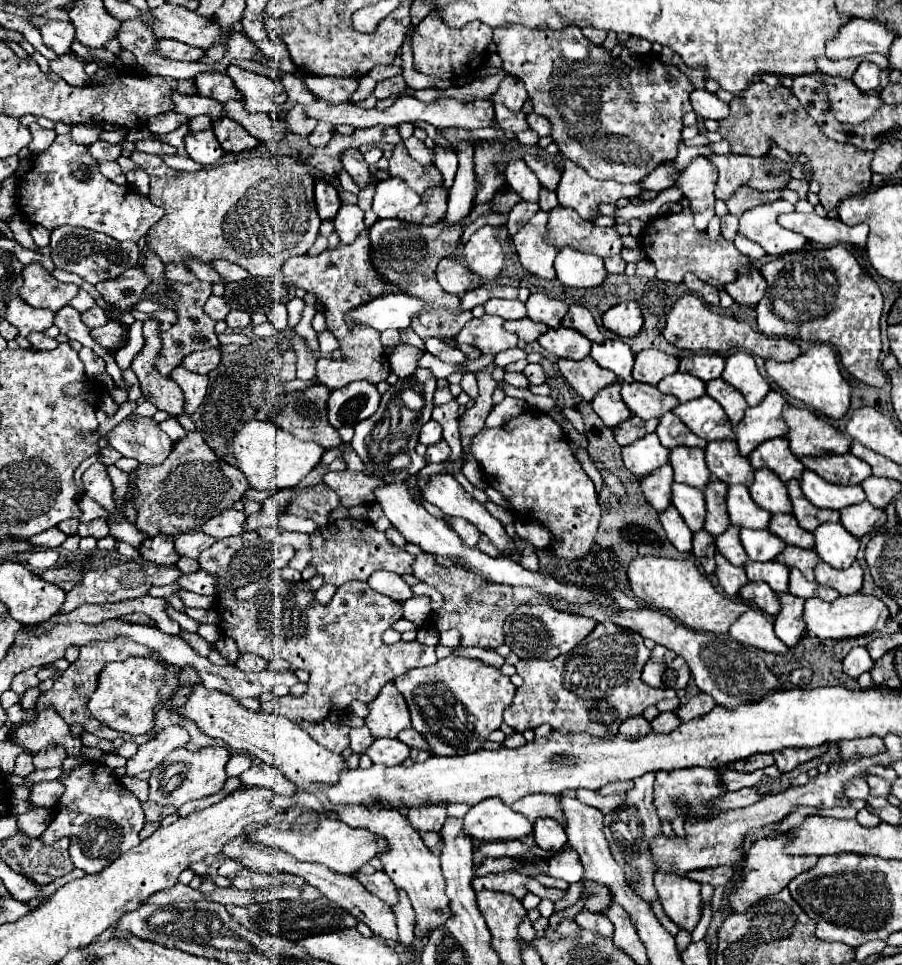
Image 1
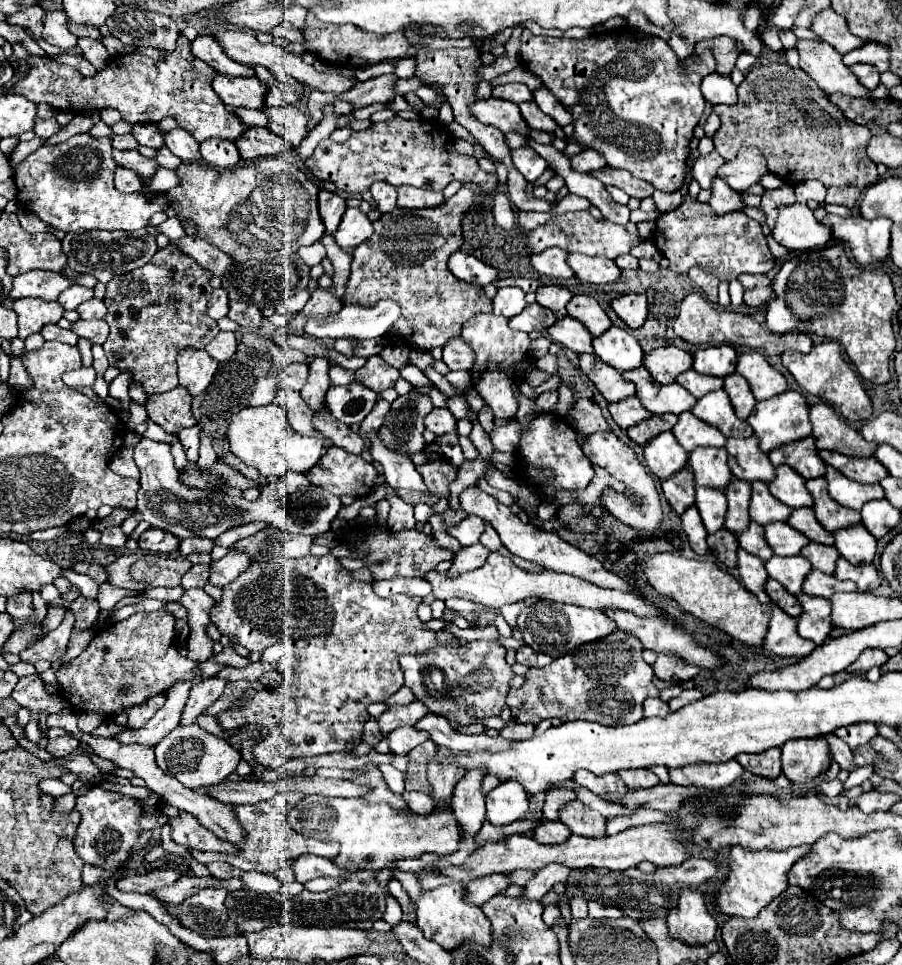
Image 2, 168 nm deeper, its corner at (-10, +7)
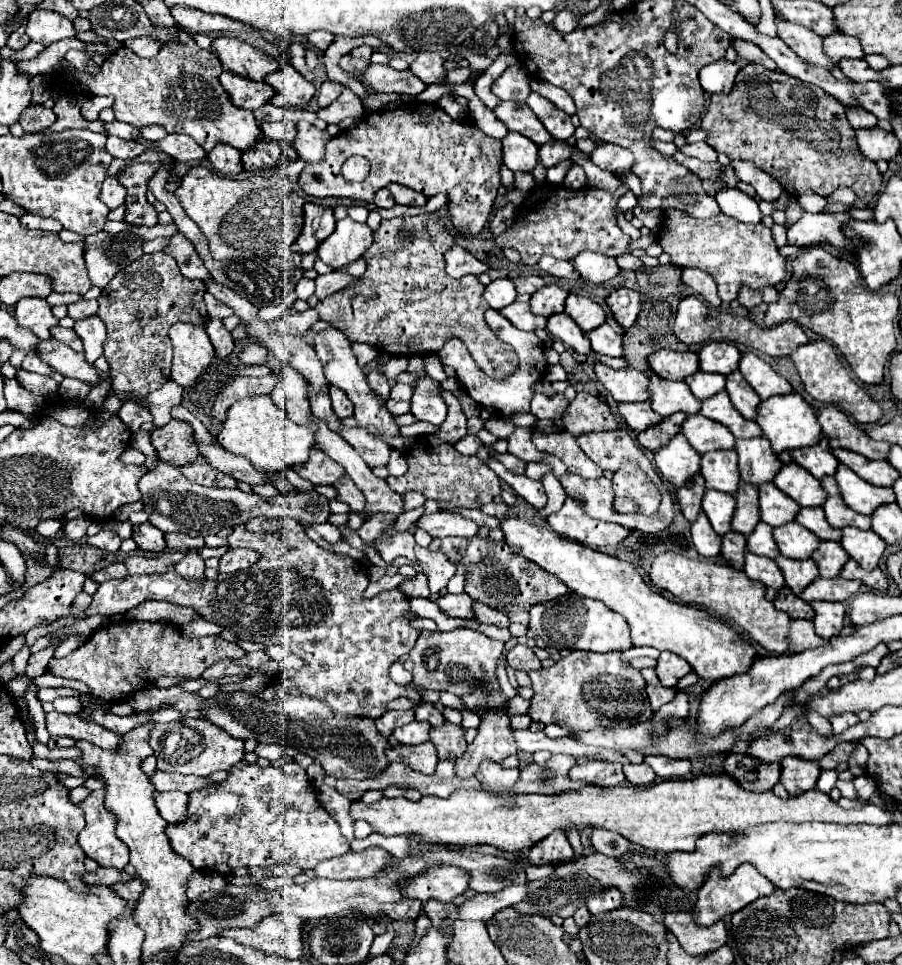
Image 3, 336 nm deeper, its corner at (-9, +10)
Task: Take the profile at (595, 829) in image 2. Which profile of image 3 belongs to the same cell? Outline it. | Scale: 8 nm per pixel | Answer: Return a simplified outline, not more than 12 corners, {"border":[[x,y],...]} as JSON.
{"border":[[592,829],[590,841],[598,853],[624,855],[628,839],[608,829]]}

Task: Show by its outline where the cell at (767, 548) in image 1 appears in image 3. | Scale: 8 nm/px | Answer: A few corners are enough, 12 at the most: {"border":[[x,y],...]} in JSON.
{"border":[[796,521],[776,527],[780,553],[808,559],[820,541]]}

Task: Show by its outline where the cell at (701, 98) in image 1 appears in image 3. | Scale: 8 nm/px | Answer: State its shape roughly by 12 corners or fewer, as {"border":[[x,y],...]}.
{"border":[[726,59],[700,71],[710,95],[730,93],[738,67]]}

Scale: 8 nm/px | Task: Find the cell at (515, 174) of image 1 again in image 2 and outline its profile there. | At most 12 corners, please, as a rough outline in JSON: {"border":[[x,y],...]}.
{"border":[[529,146],[511,150],[515,168],[535,182],[547,162]]}

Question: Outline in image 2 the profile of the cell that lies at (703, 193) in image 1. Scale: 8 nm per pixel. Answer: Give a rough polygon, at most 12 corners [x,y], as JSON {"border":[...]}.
{"border":[[721,178],[711,186],[711,208],[723,216],[747,208]]}

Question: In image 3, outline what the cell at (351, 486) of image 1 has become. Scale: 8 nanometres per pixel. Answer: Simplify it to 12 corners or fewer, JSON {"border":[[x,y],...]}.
{"border":[[316,447],[294,467],[314,485],[334,485],[346,475],[342,465]]}

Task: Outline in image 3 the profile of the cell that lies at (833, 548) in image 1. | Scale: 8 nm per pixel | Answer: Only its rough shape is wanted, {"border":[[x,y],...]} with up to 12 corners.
{"border":[[842,529],[840,545],[864,569],[878,565],[886,543],[872,529]]}

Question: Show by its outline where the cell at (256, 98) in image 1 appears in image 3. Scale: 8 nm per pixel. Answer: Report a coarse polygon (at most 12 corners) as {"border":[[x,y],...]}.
{"border":[[294,67],[276,69],[264,81],[270,103],[282,109],[306,105],[314,85]]}

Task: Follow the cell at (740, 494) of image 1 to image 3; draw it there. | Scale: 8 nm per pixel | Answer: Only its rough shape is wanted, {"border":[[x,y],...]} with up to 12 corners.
{"border":[[762,483],[760,519],[778,527],[794,521],[796,501],[778,491]]}

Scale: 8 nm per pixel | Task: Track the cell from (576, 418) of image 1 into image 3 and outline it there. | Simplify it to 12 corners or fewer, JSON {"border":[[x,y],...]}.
{"border":[[588,393],[564,411],[574,437],[618,427],[608,405]]}

